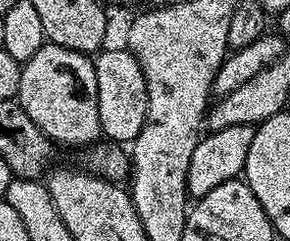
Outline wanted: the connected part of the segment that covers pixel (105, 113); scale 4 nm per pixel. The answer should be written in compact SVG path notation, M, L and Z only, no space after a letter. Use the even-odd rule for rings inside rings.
M105 47L95 57L96 77L98 78L98 118L101 133L112 142L131 142L138 138L142 126L148 120L148 95L146 78L142 66L127 47Z

